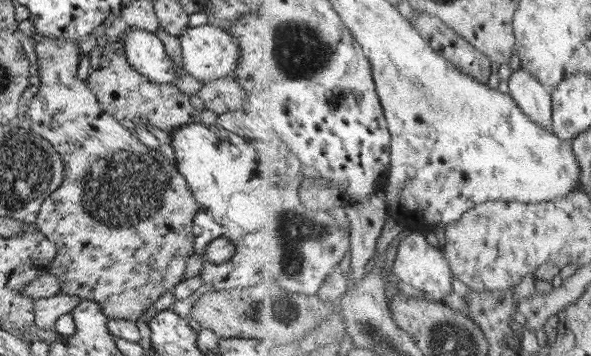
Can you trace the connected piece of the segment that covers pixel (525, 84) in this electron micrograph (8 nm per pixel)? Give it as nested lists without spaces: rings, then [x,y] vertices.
[[[520,67],[508,79],[510,94],[521,109],[536,123],[553,130],[553,96],[543,84]]]

